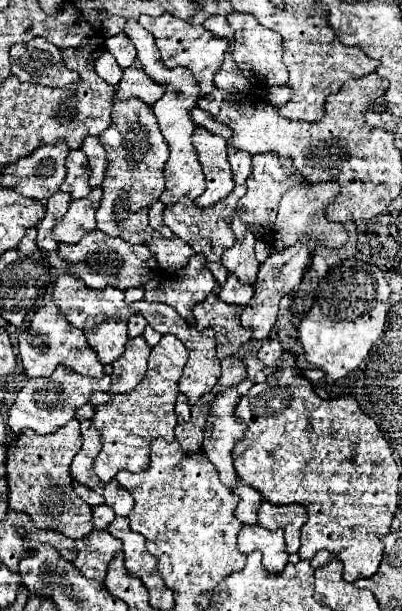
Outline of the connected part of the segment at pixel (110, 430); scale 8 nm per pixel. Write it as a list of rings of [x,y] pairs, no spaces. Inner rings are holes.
[[[165,334],[159,344],[151,350],[149,356],[149,370],[145,372],[143,380],[137,384],[135,390],[127,394],[115,394],[111,404],[97,406],[93,424],[103,434],[103,448],[101,454],[95,458],[95,474],[109,482],[115,478],[119,470],[141,472],[149,464],[149,444],[153,438],[165,438],[171,442],[177,416],[175,416],[175,398],[179,394],[177,380],[181,378],[183,366],[187,362],[187,348],[175,336]]]

